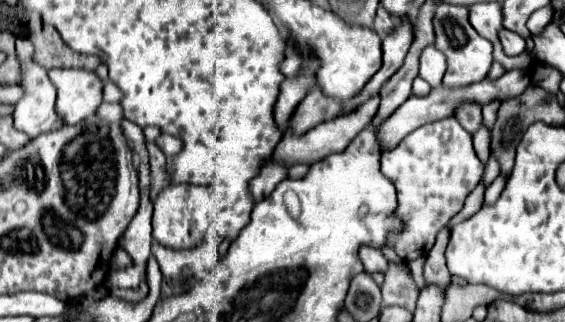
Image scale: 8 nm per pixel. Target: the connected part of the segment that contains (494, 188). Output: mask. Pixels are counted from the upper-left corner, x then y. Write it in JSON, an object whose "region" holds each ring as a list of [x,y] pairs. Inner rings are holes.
{"region":[[[498,176],[498,178],[496,178],[496,180],[486,188],[486,196],[484,196],[484,202],[486,202],[486,204],[494,204],[494,202],[498,200],[500,192],[504,190],[506,178],[508,178],[508,176]]]}

